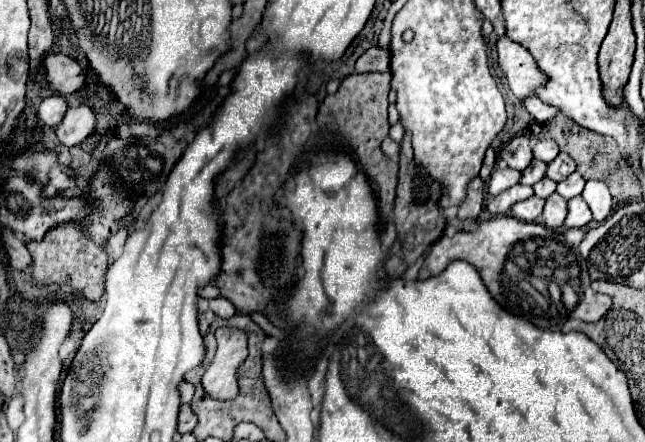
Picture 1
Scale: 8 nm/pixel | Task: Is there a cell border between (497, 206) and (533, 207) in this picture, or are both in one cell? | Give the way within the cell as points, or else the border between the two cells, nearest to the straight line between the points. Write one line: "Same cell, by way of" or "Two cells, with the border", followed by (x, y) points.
Two cells, with the border (510, 215), (511, 206), (513, 206), (515, 202), (526, 200), (527, 198), (531, 198), (531, 196), (534, 195)

